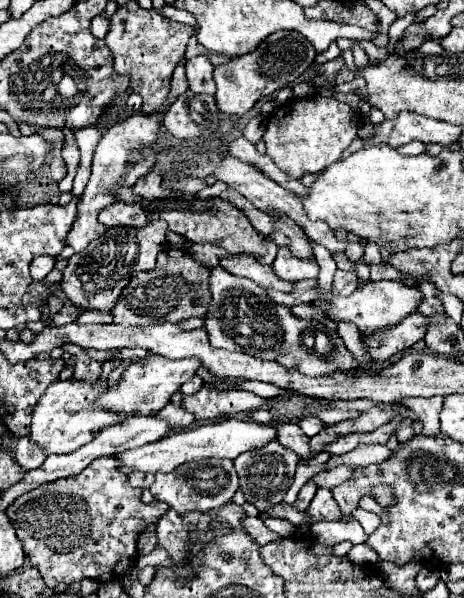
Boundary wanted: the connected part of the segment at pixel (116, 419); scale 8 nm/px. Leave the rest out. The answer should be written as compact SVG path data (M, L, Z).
M58 380L50 384L46 394L38 400L34 408L30 440L34 444L40 444L40 448L46 450L48 454L70 454L80 446L88 444L96 432L108 426L124 424L126 416L104 412L104 408L92 408L92 400L96 400L96 396L104 392L104 388L108 388L108 382L102 380L96 380L96 384L84 384L78 380L64 380L64 382Z

